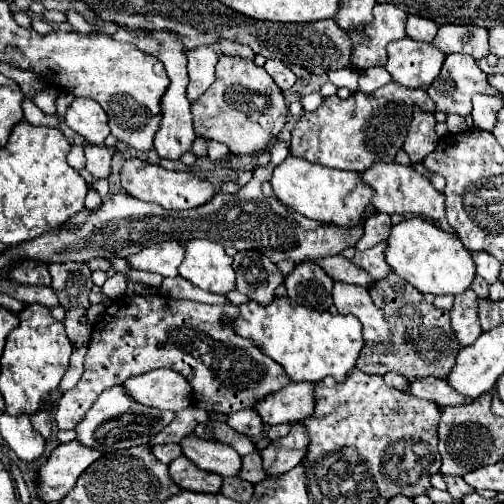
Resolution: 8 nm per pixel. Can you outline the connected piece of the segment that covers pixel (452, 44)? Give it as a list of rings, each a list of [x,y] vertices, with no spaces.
[[[440,26],[434,42],[444,54],[468,54],[472,58],[484,58],[488,54],[488,30],[478,26]]]

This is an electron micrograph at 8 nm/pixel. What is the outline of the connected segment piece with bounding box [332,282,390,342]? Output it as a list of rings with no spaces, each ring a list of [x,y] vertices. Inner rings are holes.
[[[334,282],[334,306],[340,314],[354,314],[362,322],[362,334],[366,340],[384,342],[390,338],[388,322],[384,320],[384,312],[378,310],[368,294],[368,288]]]

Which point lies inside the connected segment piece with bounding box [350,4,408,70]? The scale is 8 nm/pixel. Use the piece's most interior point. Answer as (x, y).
(389, 24)

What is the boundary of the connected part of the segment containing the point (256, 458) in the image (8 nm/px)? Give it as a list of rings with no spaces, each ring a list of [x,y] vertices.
[[[252,452],[242,458],[242,468],[238,474],[242,480],[248,480],[252,484],[258,484],[262,478],[266,478],[266,472],[262,468],[262,458],[260,452]]]

